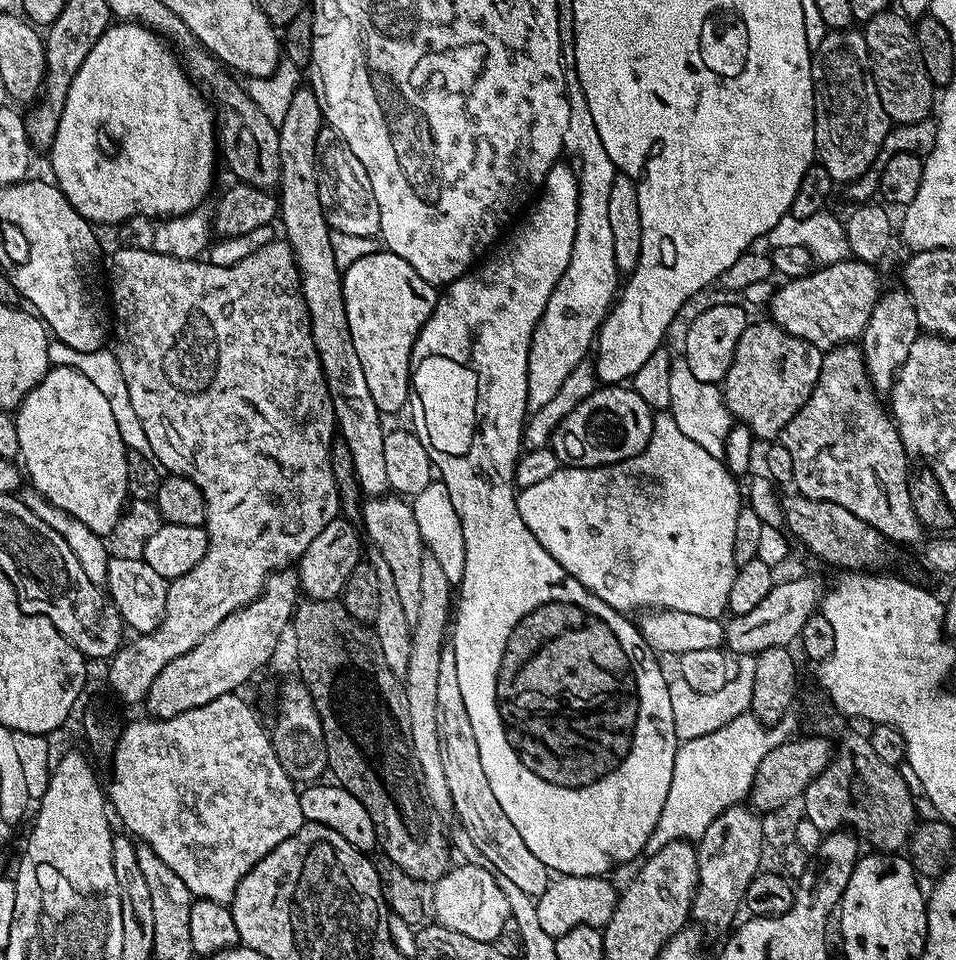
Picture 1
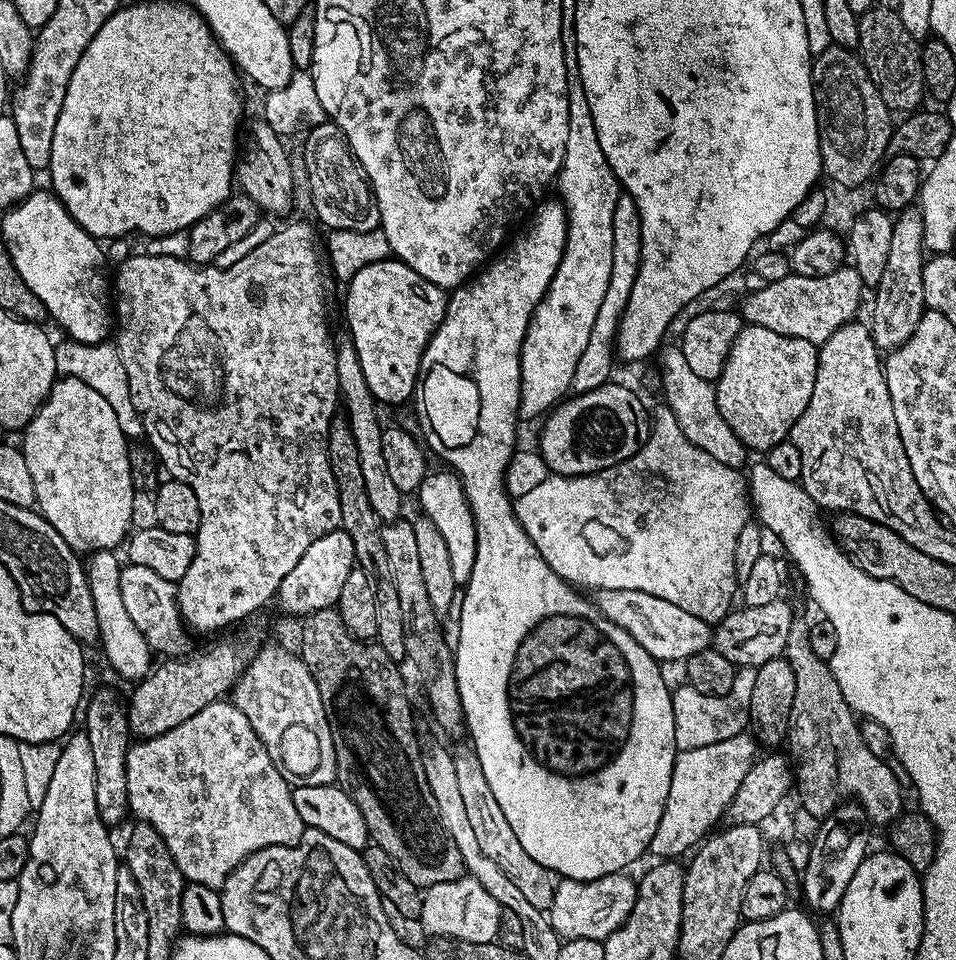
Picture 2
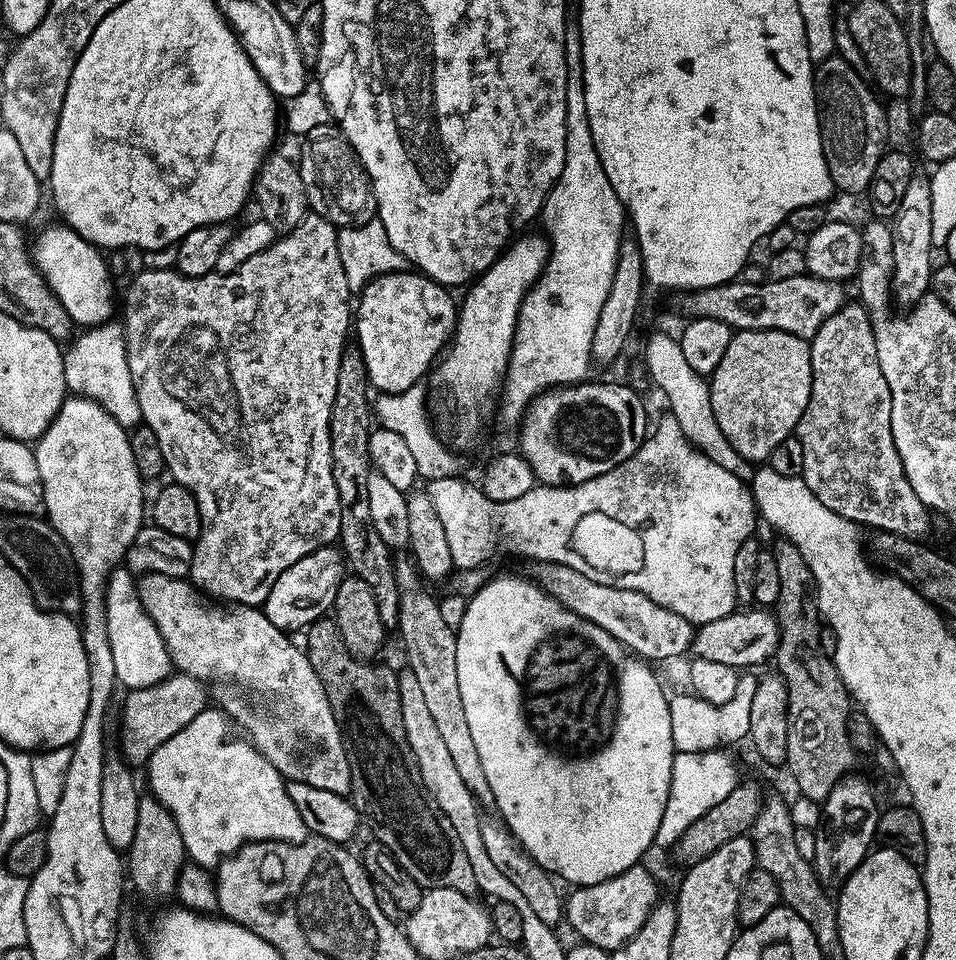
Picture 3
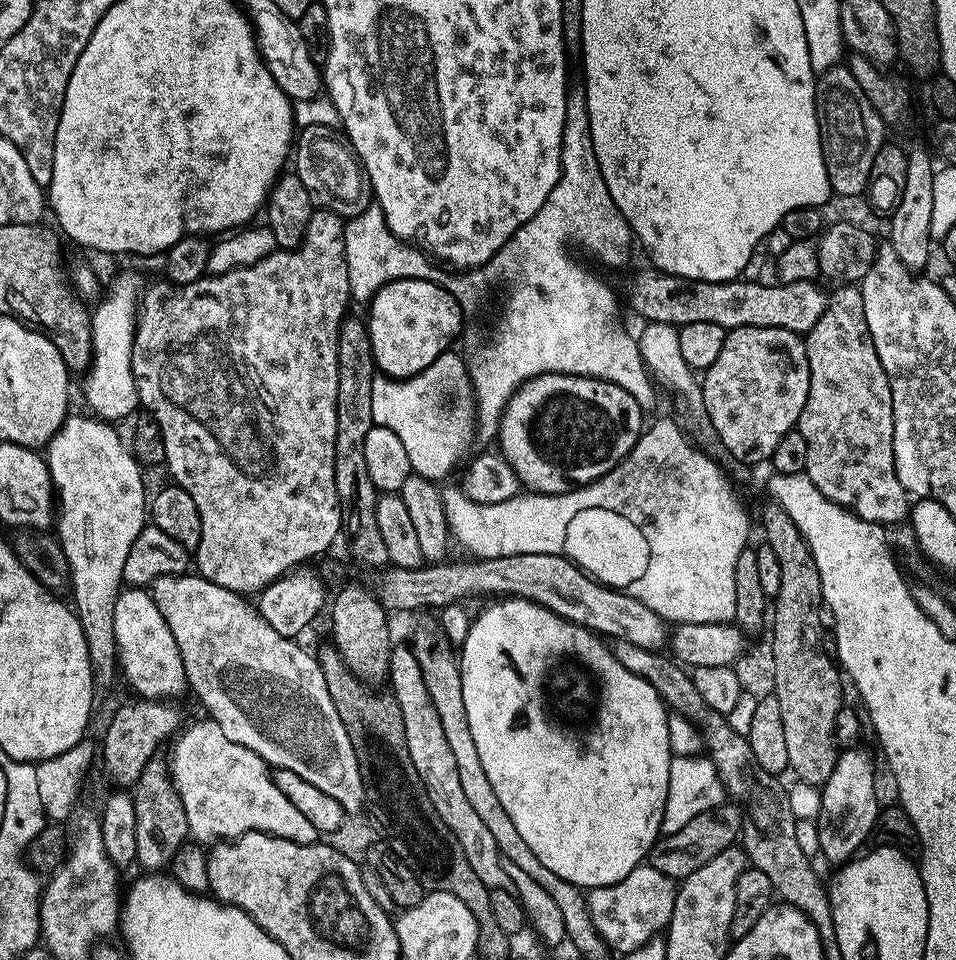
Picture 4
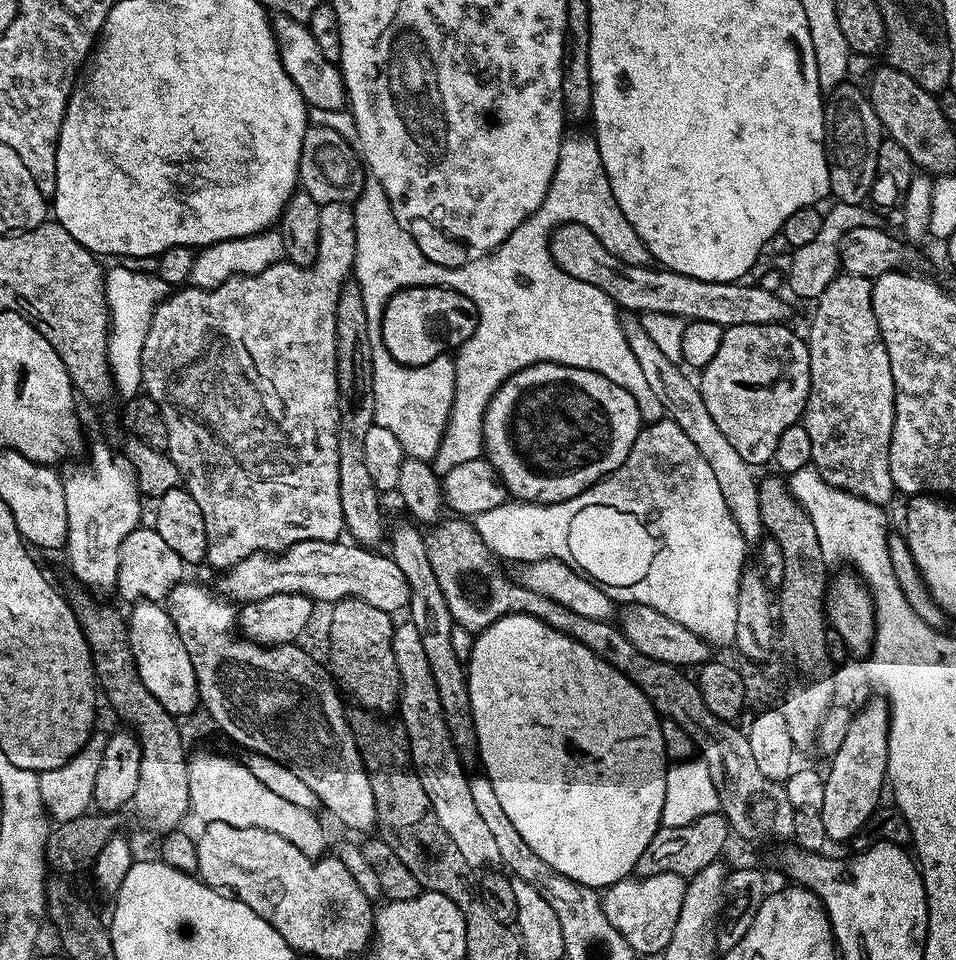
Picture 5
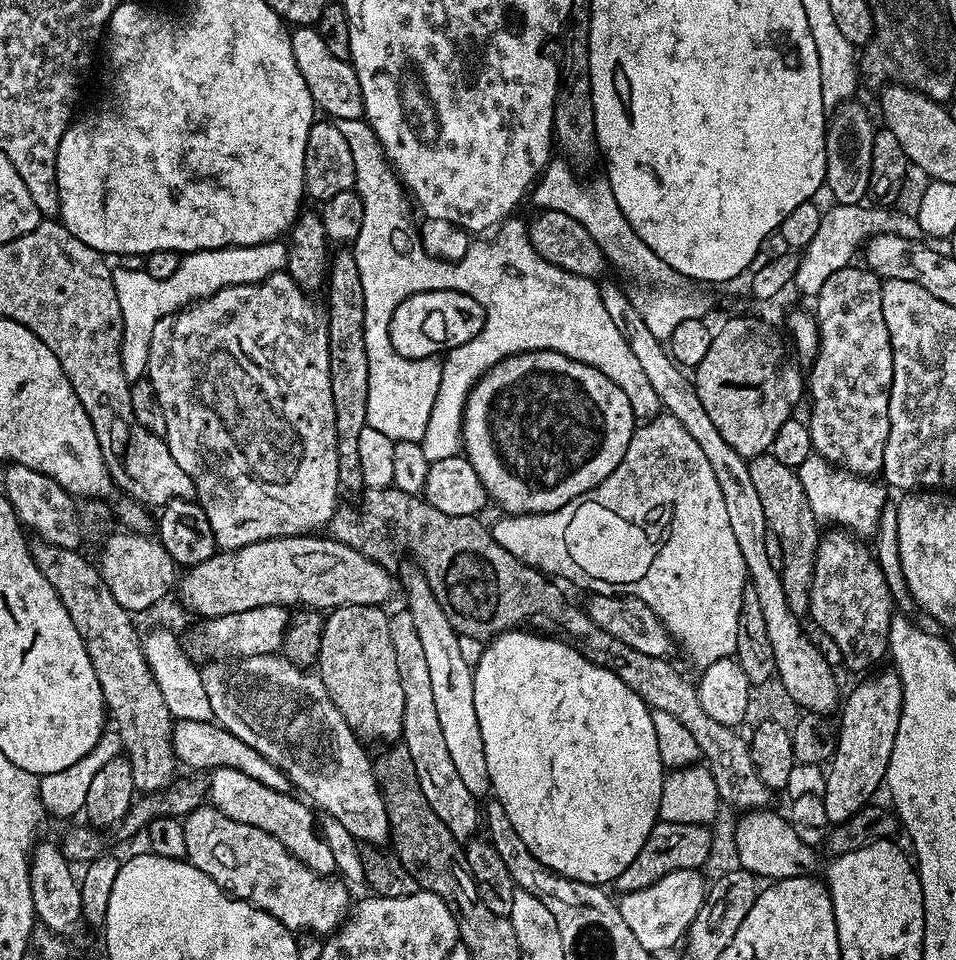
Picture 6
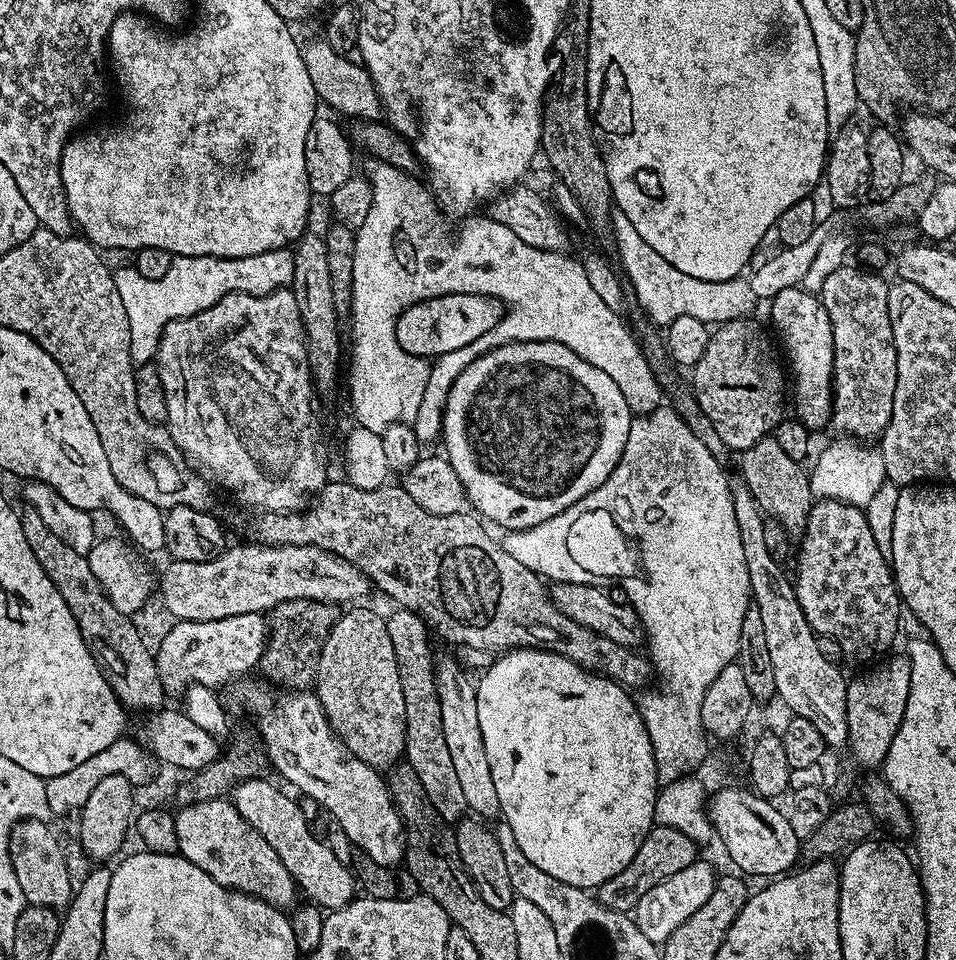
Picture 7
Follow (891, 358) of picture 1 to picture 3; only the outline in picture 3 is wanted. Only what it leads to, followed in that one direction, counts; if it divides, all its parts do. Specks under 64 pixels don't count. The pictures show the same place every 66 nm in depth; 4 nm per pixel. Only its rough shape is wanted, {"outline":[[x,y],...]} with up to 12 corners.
{"outline":[[913,173],[890,218],[892,298],[929,293],[931,179]]}

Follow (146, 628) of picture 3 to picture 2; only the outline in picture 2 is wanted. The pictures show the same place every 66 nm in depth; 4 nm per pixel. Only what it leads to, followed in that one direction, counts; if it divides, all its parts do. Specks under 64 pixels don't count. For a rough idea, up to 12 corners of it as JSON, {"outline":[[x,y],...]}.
{"outline":[[93,552],[86,571],[99,645],[124,680],[154,667],[153,649],[122,604],[122,560]]}

